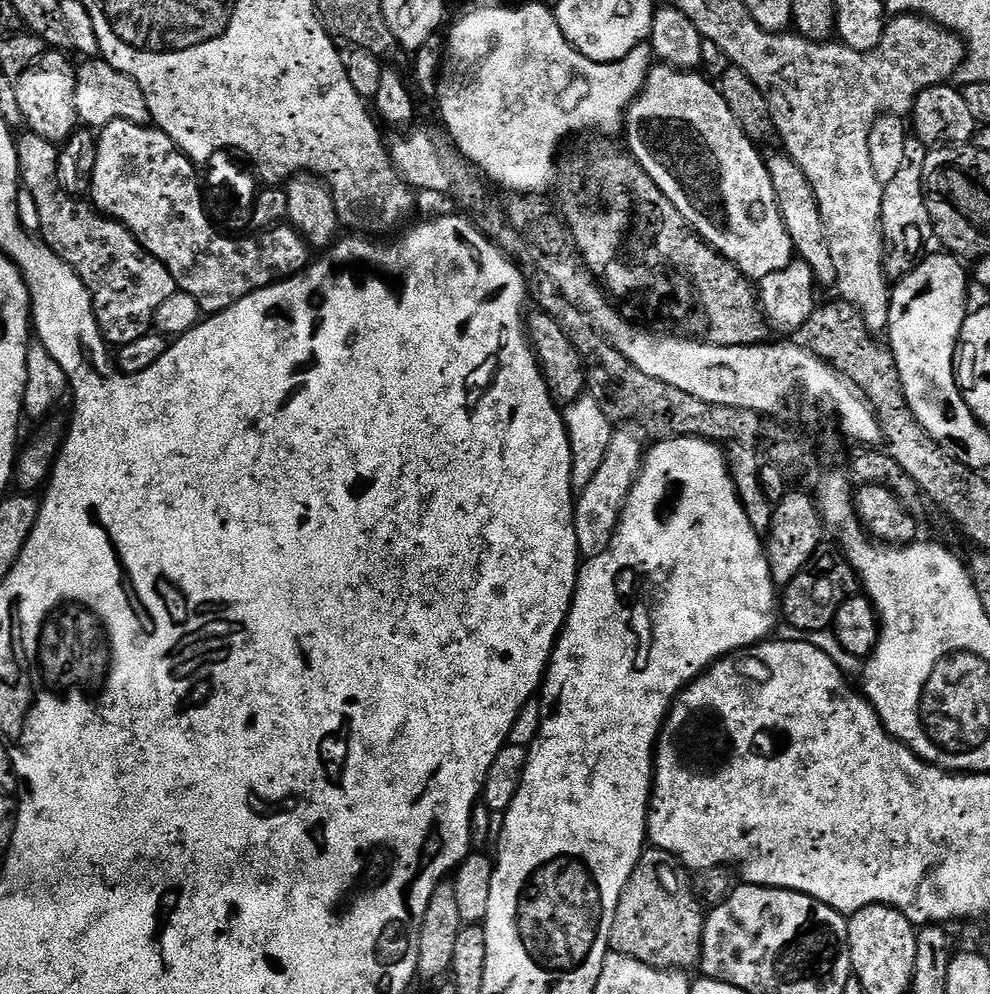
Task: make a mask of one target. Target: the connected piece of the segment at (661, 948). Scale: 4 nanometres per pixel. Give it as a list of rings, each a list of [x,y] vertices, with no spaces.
[[[648,850],[640,857],[622,890],[622,898],[614,914],[614,926],[610,934],[611,951],[634,958],[651,968],[689,970],[688,968],[695,969],[699,965],[704,954],[706,912],[700,901],[696,899],[696,895],[692,893],[691,883],[684,881],[683,884],[675,867],[677,868],[677,865],[673,863],[667,852]]]

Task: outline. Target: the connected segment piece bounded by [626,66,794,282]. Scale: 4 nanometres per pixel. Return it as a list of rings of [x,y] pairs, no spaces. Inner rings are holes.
[[[667,66],[653,67],[652,71],[648,73],[648,81],[644,84],[644,91],[641,92],[639,100],[633,101],[632,107],[628,109],[626,117],[628,145],[626,145],[626,148],[630,155],[640,163],[642,170],[646,170],[646,174],[650,174],[650,178],[656,183],[658,190],[662,190],[662,194],[666,194],[666,198],[670,198],[670,202],[674,202],[674,206],[678,206],[678,214],[682,214],[682,218],[686,218],[688,225],[711,248],[715,248],[721,256],[727,258],[741,274],[747,276],[753,282],[759,282],[765,280],[770,274],[782,270],[787,264],[792,263],[794,259],[792,239],[786,230],[780,207],[776,201],[774,186],[770,182],[765,157],[763,155],[760,157],[760,152],[756,149],[757,145],[744,133],[742,126],[734,118],[730,106],[726,106],[726,98],[720,92],[719,87],[711,79],[705,78],[703,75],[700,75],[701,77],[696,75],[700,74],[692,70],[681,70]]]

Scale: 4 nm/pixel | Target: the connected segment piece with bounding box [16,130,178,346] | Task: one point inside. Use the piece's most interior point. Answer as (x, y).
(127, 284)

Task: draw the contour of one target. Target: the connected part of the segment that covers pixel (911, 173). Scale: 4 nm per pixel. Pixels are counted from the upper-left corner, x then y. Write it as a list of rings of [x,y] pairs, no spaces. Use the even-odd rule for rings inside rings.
[[[920,140],[906,142],[906,158],[893,181],[884,185],[882,220],[884,222],[884,271],[889,281],[899,282],[915,270],[925,251],[924,239],[933,235],[932,219],[924,201],[924,167],[930,148]]]

